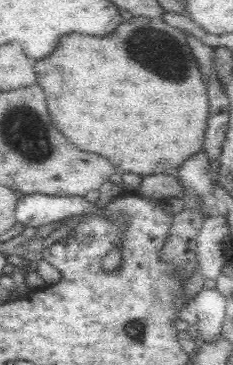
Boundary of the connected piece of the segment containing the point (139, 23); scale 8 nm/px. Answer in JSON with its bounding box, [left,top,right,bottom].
[34,16,209,177]

